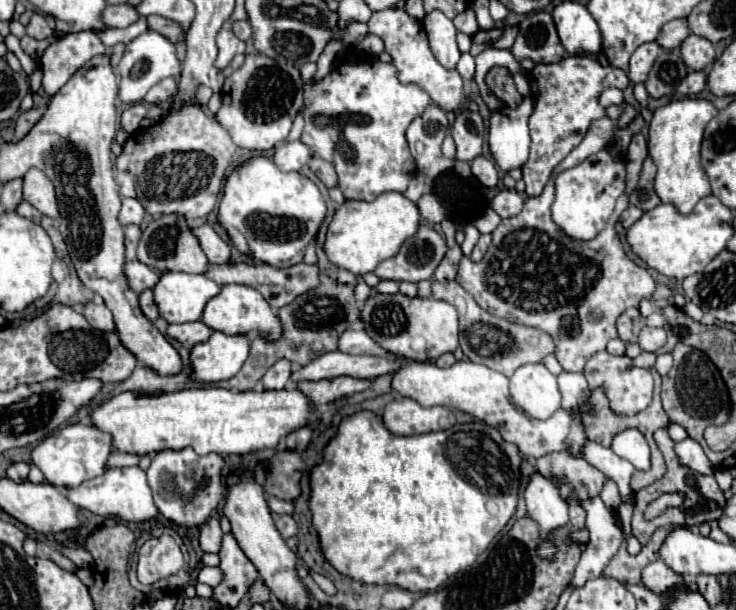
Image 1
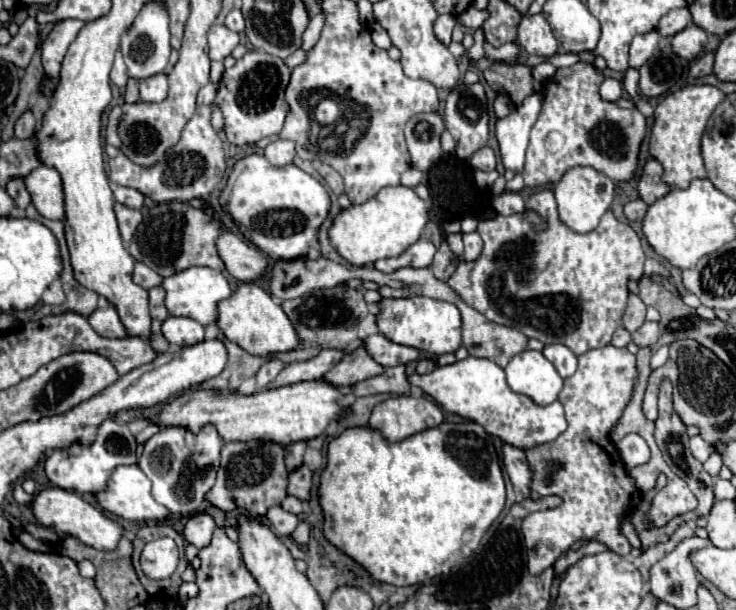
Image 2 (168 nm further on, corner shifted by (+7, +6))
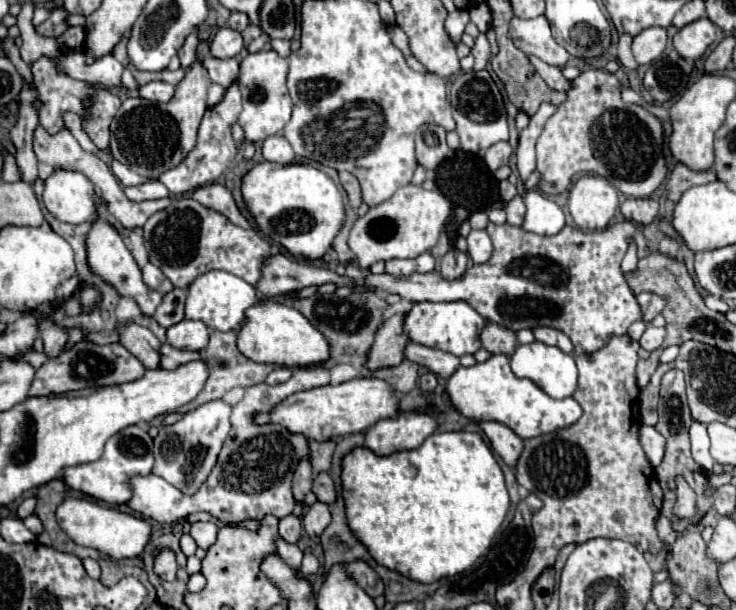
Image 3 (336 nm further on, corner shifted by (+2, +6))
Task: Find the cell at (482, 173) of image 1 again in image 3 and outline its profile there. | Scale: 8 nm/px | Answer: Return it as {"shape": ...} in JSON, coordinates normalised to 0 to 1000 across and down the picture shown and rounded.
{"shape":[[[681,231],[681,234],[673,234],[673,238],[667,238],[667,241],[662,244],[656,264],[659,264],[659,270],[662,270],[667,280],[675,280],[681,270],[686,270],[686,267],[692,264],[694,251],[697,251],[694,238],[692,238],[689,231]]]}

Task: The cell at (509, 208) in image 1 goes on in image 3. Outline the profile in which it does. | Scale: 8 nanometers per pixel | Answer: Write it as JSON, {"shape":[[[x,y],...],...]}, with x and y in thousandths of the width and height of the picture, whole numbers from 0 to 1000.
{"shape":[[[700,320],[692,333],[686,333],[686,346],[689,346],[689,366],[708,369],[711,356],[713,356],[713,330],[711,330],[711,323]]]}

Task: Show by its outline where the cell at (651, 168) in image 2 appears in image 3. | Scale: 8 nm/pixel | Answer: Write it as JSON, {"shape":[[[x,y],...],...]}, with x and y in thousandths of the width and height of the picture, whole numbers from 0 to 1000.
{"shape":[[[920,267],[914,274],[909,293],[904,297],[904,323],[906,323],[906,330],[920,333],[923,323],[928,320],[928,313],[933,313],[936,307],[942,307],[942,303],[958,303],[958,300],[971,297],[971,293],[974,290],[971,290],[969,280],[952,280],[952,284],[947,284],[947,280],[933,277],[931,270]]]}

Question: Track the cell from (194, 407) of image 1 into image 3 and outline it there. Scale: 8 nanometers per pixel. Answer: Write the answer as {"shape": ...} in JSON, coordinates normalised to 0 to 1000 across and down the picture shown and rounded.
{"shape":[[[501,618],[501,621],[477,621],[461,631],[439,631],[425,634],[420,641],[406,641],[376,661],[365,677],[349,677],[346,693],[379,693],[393,710],[406,710],[417,720],[447,723],[452,716],[469,710],[496,707],[510,697],[515,687],[537,684],[542,677],[542,651],[523,631],[523,625]]]}

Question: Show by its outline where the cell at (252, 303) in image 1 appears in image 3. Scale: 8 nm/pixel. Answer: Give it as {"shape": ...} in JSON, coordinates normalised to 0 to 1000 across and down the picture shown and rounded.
{"shape":[[[355,490],[333,510],[333,530],[322,543],[325,575],[349,595],[376,595],[387,602],[417,602],[447,585],[447,562],[420,526],[395,500],[376,490]]]}

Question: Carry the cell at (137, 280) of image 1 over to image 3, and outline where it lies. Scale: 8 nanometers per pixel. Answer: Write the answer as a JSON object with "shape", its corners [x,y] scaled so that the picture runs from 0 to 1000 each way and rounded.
{"shape":[[[208,431],[194,434],[192,444],[194,444],[194,461],[197,461],[197,467],[205,470],[205,474],[211,474],[211,477],[216,477],[219,484],[224,484],[224,480],[230,480],[230,477],[235,474],[232,461],[230,461],[230,457],[219,448],[219,441],[211,438]]]}

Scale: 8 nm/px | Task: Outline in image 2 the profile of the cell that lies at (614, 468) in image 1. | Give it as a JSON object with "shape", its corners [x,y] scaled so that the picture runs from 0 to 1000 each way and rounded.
{"shape":[[[636,585],[630,592],[620,592],[617,598],[592,602],[582,615],[563,611],[554,621],[563,634],[571,634],[582,648],[587,648],[592,661],[606,674],[647,690],[660,703],[660,710],[674,713],[707,736],[720,736],[734,726],[753,723],[769,703],[766,667],[761,657],[753,657],[747,664],[728,664],[720,651],[698,644],[688,628],[685,605],[666,589]]]}

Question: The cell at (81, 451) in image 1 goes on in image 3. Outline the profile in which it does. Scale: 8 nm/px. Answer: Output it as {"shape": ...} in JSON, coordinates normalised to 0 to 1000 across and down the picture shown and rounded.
{"shape":[[[178,697],[170,700],[167,707],[156,710],[145,726],[137,752],[126,759],[113,759],[113,762],[99,762],[86,769],[83,785],[88,789],[91,798],[110,805],[132,821],[143,821],[151,828],[164,828],[173,825],[178,815],[178,802],[173,798],[173,785],[178,779],[200,779],[205,775],[208,766],[208,720],[192,697]]]}

